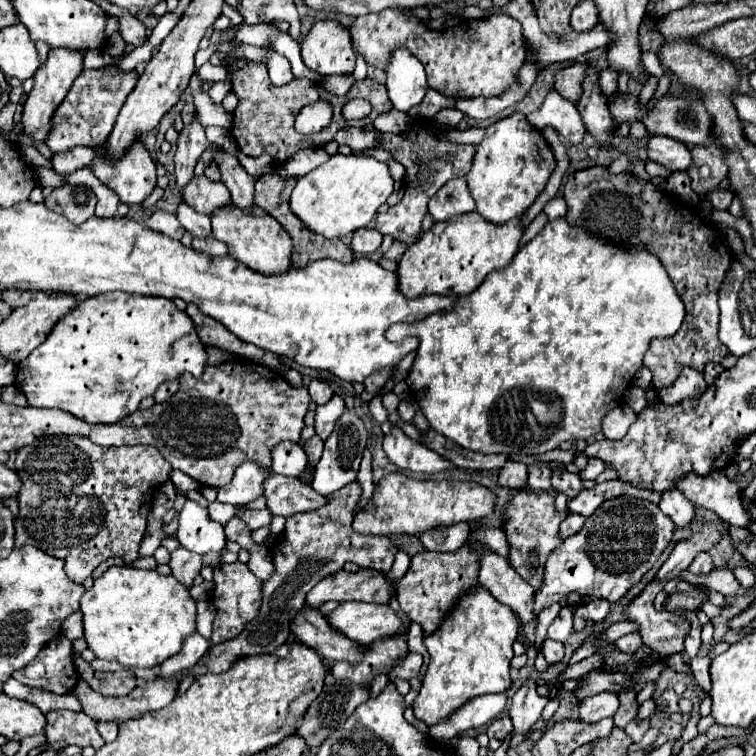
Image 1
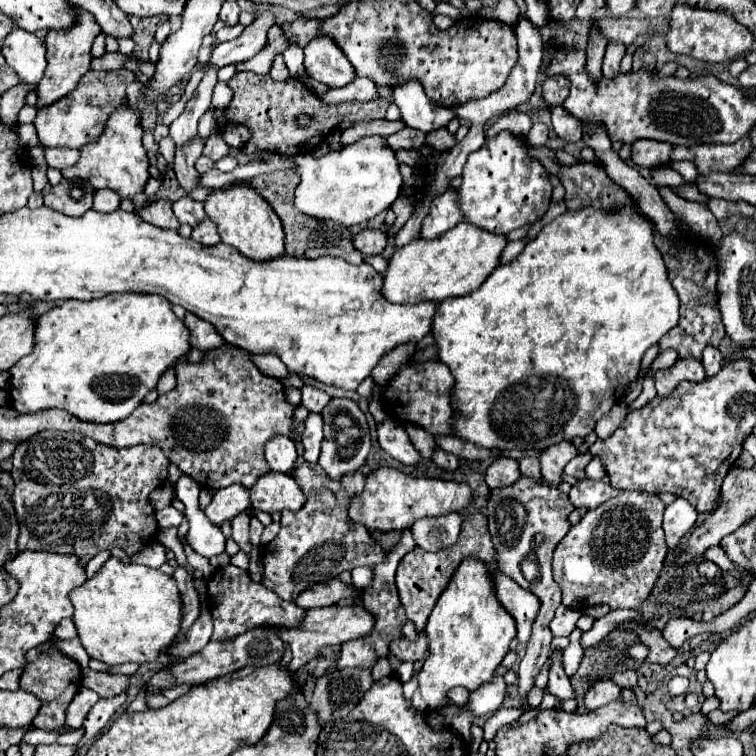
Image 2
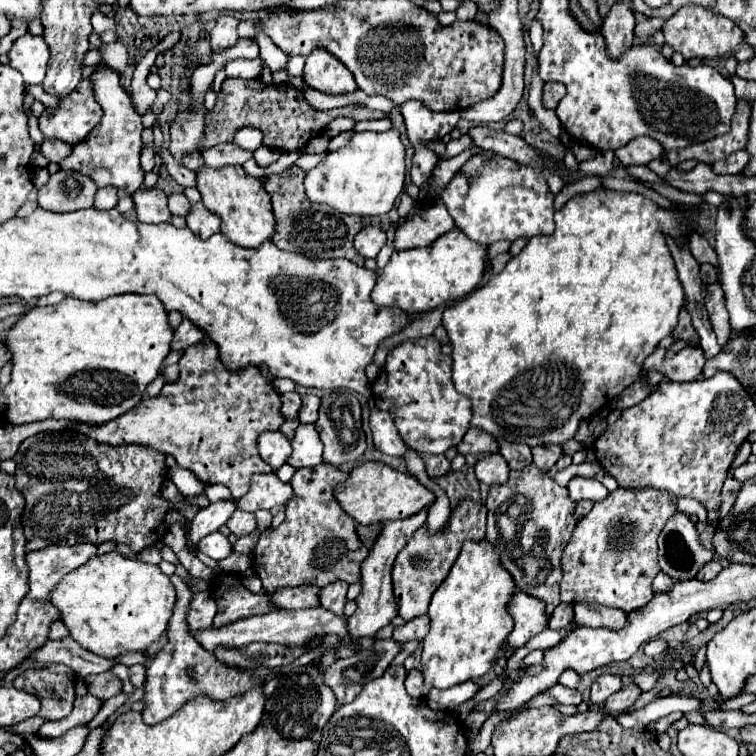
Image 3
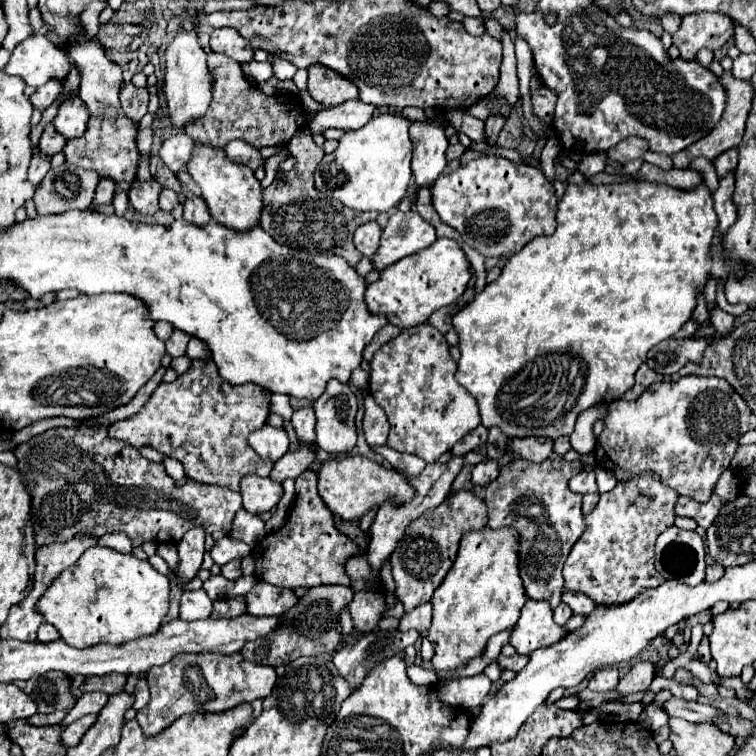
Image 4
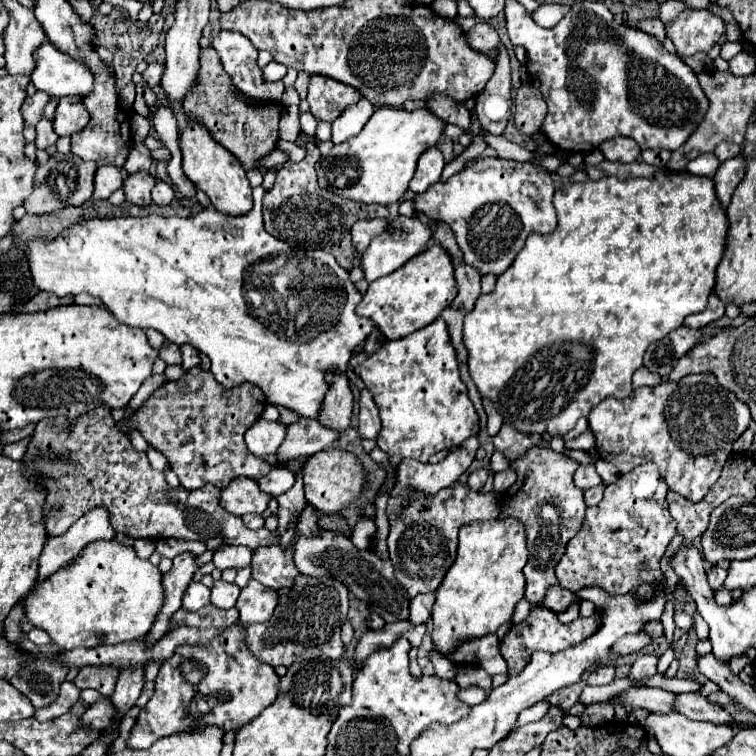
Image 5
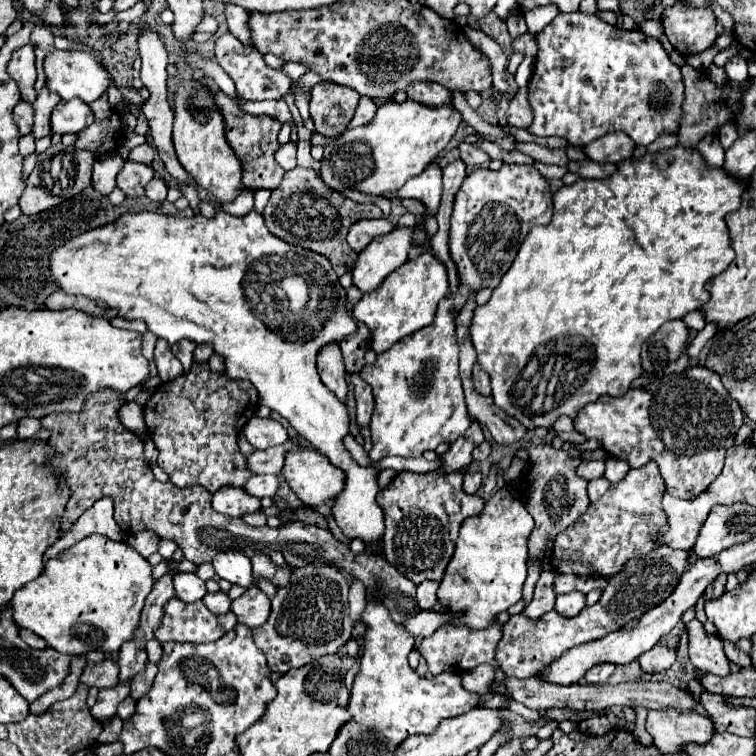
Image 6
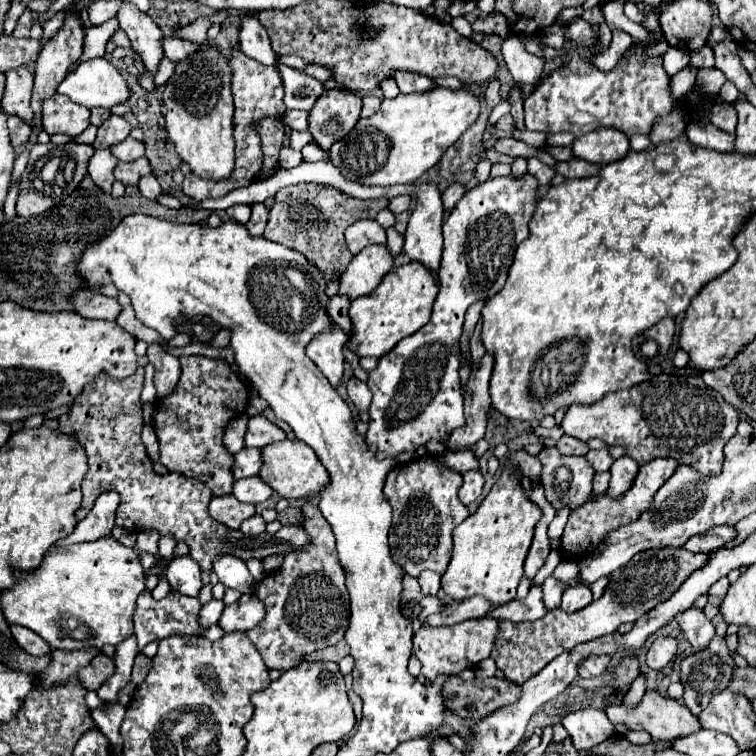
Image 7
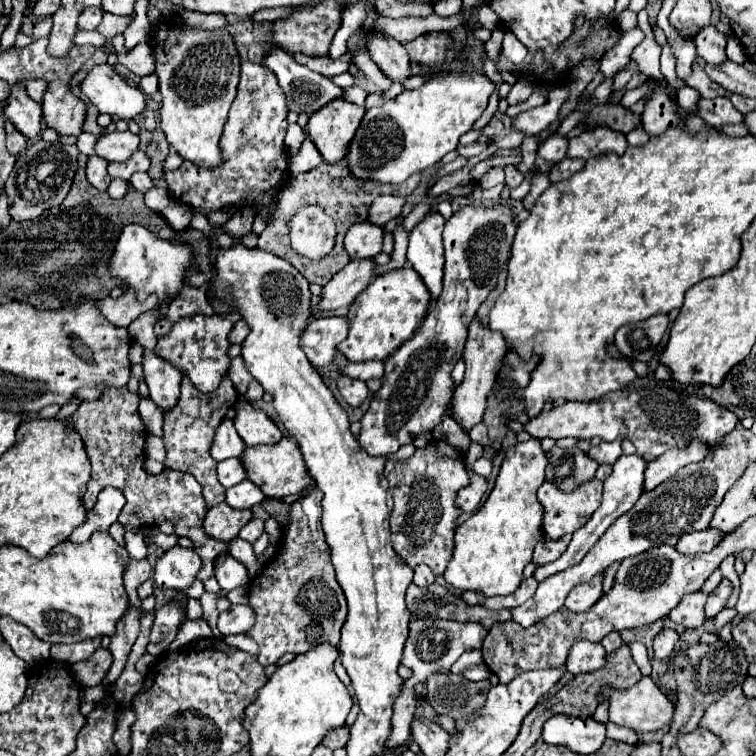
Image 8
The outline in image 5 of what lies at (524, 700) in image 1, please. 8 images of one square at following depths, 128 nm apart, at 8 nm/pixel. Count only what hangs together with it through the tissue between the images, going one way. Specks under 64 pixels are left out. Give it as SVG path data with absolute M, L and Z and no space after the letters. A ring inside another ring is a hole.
M536 446L526 452L526 456L514 460L510 464L512 470L516 470L518 480L504 492L502 498L502 510L500 520L504 518L516 518L524 524L526 536L528 536L528 564L524 566L524 578L526 578L526 600L532 606L538 606L544 602L546 590L550 586L556 586L556 564L562 560L564 550L572 536L580 532L580 526L584 524L584 496L582 490L572 484L572 476L580 464L568 456L556 454L552 448ZM544 504L550 504L558 512L558 520L544 520L540 516L540 508Z

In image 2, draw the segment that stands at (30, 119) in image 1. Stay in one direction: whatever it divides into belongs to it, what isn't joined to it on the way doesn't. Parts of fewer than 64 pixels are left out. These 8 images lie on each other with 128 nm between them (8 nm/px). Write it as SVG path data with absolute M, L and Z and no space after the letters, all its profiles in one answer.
M80 10L80 26L76 26L76 30L60 30L60 34L48 34L46 36L48 68L36 86L36 94L38 94L36 110L50 106L52 102L64 98L66 94L70 94L76 88L80 76L90 70L90 58L92 58L90 48L92 48L92 42L94 42L98 32L100 32L100 28L98 28L96 20L92 18L92 14Z

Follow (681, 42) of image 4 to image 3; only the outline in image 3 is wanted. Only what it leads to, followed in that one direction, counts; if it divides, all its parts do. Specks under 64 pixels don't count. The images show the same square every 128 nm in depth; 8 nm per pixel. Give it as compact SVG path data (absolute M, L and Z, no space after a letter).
M702 6L680 8L672 18L666 20L662 32L664 32L666 44L672 46L674 52L680 52L686 60L690 60L690 58L704 58L704 60L722 58L722 56L734 52L744 42L744 32L732 20L712 14L710 10L704 10Z

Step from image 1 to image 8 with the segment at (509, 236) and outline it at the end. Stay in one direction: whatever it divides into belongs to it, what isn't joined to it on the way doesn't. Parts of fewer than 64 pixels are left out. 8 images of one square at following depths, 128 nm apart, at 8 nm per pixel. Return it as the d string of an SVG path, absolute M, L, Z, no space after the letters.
M400 268L376 276L372 284L352 302L348 310L350 332L348 338L338 346L338 350L344 352L350 362L386 360L418 330L418 326L424 322L428 306L430 290L424 286L424 280L414 268Z

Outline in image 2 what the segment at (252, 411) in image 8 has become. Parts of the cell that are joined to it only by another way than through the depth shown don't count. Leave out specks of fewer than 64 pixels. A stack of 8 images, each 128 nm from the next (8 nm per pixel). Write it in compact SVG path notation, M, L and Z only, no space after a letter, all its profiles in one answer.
M276 436L266 442L266 460L276 472L290 472L296 464L296 446L288 436Z

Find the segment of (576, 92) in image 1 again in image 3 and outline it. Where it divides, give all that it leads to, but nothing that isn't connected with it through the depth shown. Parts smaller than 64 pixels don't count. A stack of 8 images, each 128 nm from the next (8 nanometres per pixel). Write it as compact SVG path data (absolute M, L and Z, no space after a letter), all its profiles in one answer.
M546 82L544 84L544 106L546 108L556 108L558 102L564 98L566 94L566 86L558 84L558 82Z

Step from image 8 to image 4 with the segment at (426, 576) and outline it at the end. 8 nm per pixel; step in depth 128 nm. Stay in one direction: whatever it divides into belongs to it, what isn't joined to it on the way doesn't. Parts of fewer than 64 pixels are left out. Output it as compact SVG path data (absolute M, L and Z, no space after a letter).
M426 602L424 606L418 606L416 610L412 610L410 614L404 614L404 618L400 620L400 632L408 632L408 630L418 630L420 634L428 632L432 622L432 604Z

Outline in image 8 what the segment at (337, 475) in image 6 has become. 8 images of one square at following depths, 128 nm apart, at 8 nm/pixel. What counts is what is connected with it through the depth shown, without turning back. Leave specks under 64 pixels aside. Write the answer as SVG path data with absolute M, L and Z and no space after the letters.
M282 438L278 444L270 444L270 446L250 446L242 452L242 460L248 470L248 478L254 484L258 484L260 490L268 498L284 498L288 494L304 494L314 482L304 458L302 458L300 448L292 438Z

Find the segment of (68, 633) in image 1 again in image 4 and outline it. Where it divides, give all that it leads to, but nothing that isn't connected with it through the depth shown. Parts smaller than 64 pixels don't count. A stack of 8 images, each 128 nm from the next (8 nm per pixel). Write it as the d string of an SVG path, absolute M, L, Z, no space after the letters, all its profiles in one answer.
M44 622L44 624L40 626L40 630L38 630L38 640L40 640L40 642L52 642L52 640L56 640L56 638L60 638L60 632L58 632L52 624Z

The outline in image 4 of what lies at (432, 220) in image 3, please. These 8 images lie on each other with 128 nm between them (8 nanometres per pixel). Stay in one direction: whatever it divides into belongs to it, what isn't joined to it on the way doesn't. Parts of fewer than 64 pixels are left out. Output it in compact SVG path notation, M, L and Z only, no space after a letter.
M396 212L382 232L382 244L372 258L372 264L382 270L402 260L404 256L410 256L430 246L434 240L436 228L426 222L418 212Z

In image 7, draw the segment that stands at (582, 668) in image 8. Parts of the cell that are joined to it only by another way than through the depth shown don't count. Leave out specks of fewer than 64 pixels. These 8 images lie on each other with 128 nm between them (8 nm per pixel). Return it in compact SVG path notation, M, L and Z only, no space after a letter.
M592 656L592 658L586 658L582 664L580 664L580 676L582 678L596 678L596 676L602 676L610 666L610 656Z

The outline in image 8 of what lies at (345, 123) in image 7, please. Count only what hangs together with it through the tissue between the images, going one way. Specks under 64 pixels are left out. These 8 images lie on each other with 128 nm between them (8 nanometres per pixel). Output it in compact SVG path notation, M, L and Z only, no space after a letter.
M336 98L310 116L306 132L320 150L324 162L334 164L344 158L348 142L356 134L364 112L362 106Z

